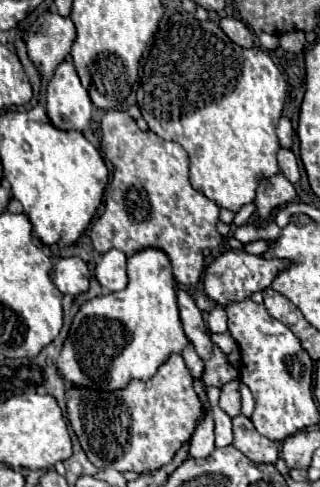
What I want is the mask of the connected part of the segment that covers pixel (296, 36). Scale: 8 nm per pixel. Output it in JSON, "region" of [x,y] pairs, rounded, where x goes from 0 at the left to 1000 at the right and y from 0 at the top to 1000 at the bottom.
{"region":[[[906,64],[875,72],[875,97],[900,109],[938,109],[950,97],[950,68],[944,64]]]}

